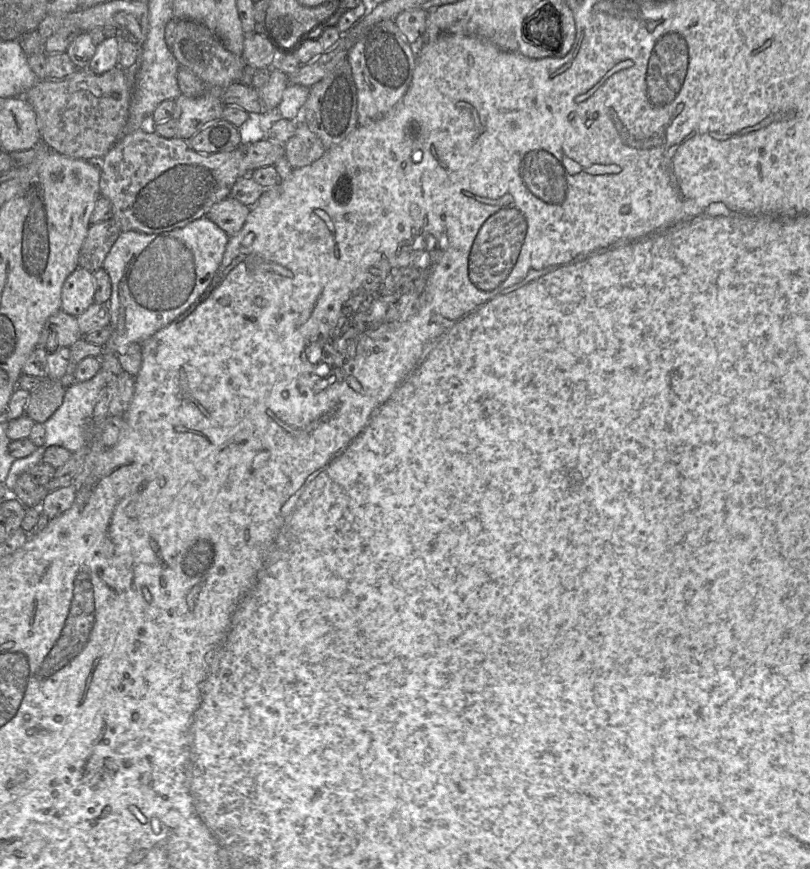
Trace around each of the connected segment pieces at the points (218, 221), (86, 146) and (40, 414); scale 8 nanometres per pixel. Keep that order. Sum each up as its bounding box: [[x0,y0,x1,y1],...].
[[205,197,250,237],[23,66,131,161],[25,379,65,424]]

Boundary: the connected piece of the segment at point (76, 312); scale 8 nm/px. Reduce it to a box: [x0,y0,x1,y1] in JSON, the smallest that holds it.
[61,267,94,317]

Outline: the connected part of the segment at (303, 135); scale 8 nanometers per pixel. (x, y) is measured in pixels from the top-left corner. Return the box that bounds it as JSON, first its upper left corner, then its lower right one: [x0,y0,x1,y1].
[285,120,324,169]

